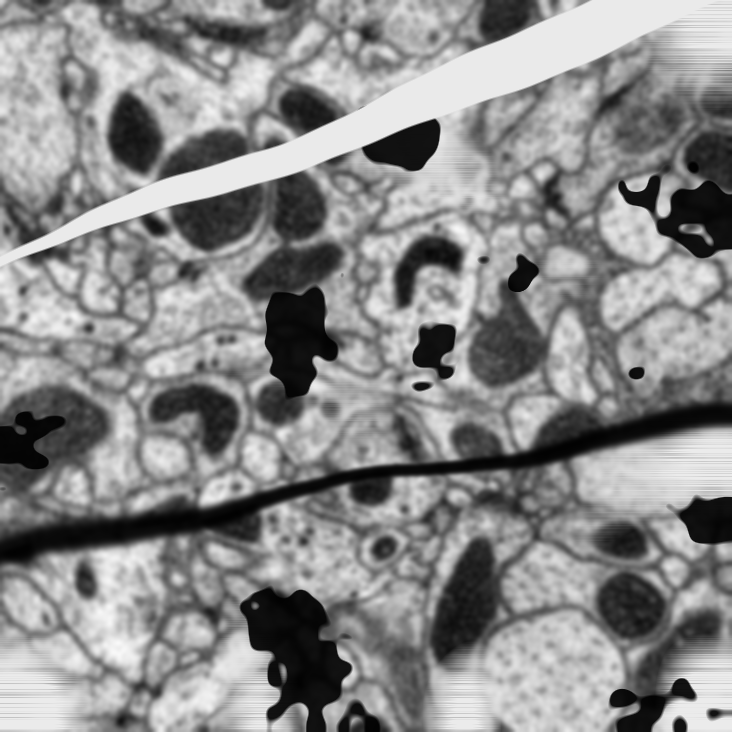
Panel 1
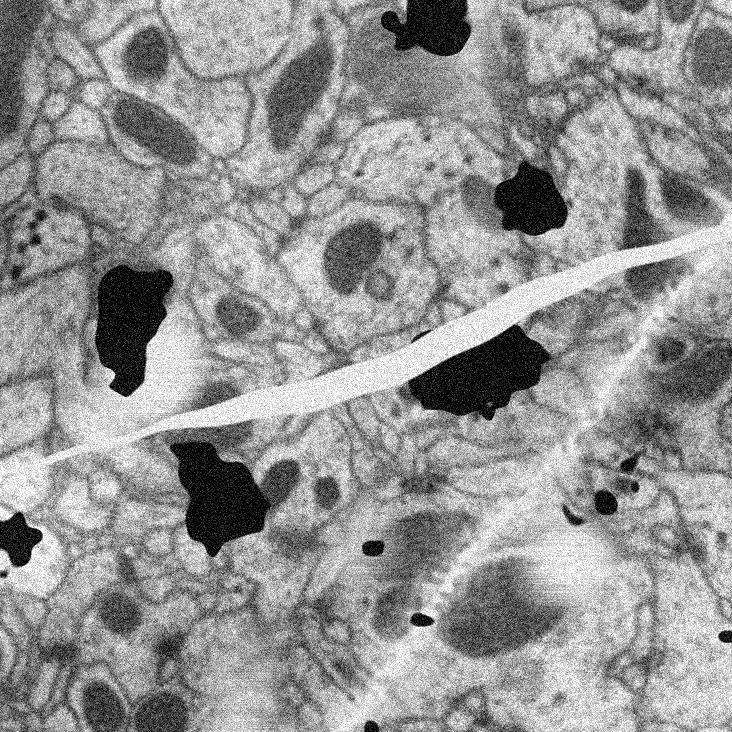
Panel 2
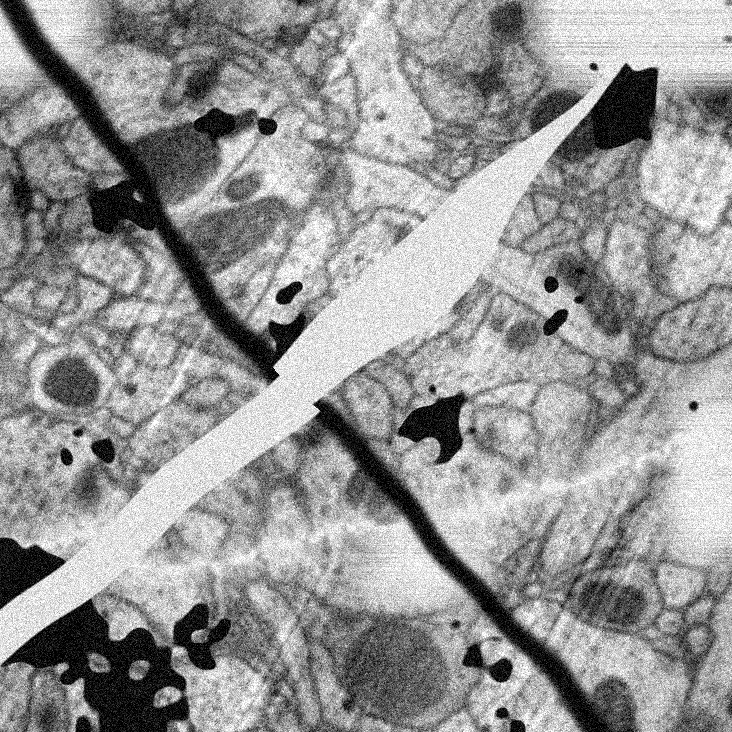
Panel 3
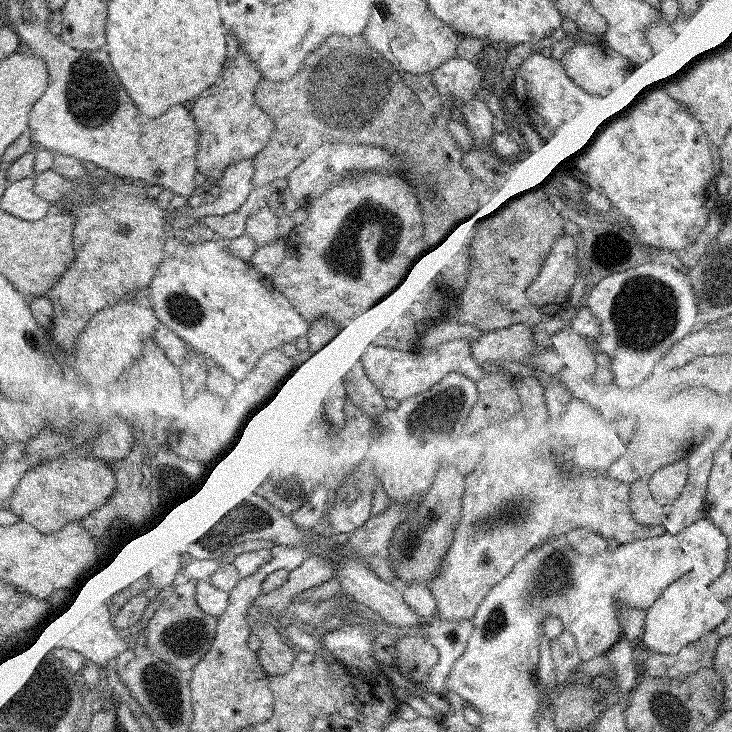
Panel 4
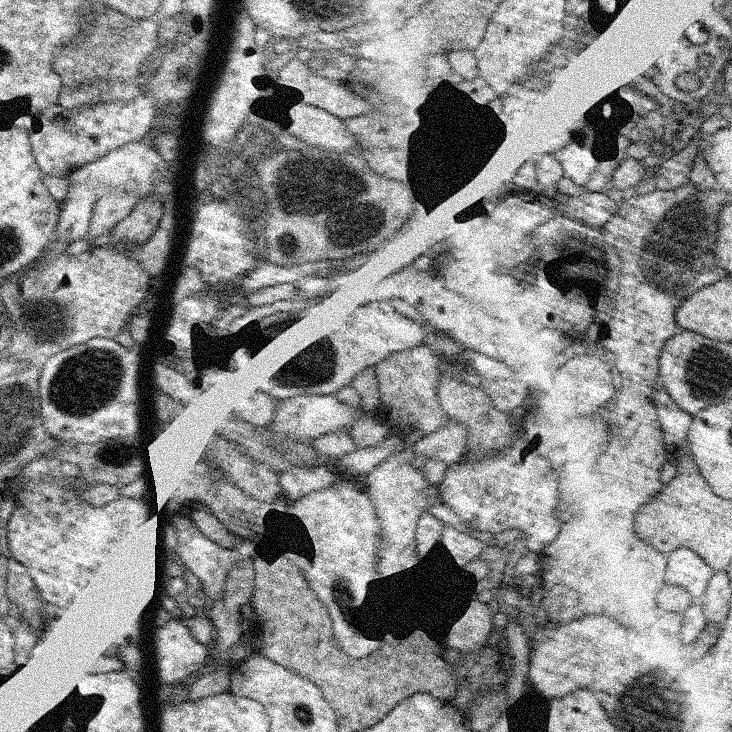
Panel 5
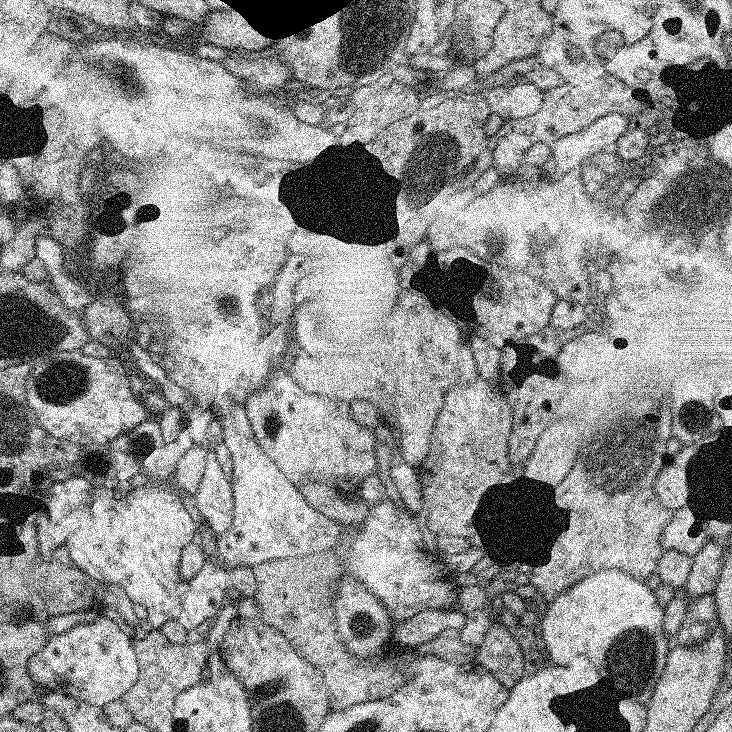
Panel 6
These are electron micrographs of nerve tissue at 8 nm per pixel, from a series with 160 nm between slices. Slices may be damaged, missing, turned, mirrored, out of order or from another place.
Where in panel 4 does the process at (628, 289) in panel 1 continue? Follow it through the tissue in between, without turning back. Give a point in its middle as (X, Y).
(36, 561)

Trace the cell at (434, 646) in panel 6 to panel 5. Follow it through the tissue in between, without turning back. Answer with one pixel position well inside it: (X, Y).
(292, 626)

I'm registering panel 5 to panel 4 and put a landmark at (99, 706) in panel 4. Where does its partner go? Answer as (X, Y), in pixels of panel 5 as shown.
(694, 64)

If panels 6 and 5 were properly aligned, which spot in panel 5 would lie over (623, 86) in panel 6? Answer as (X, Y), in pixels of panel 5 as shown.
(637, 95)

